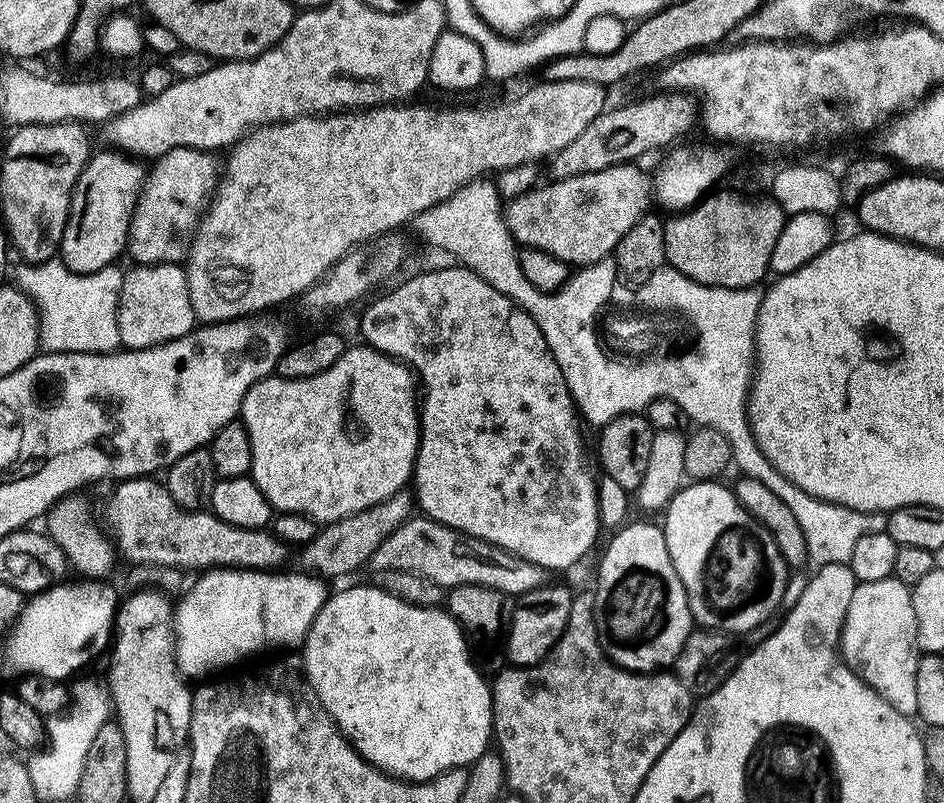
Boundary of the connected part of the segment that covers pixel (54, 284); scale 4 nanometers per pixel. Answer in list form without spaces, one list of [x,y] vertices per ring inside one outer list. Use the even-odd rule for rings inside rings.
[[[56,258],[46,261],[45,264],[20,262],[17,265],[15,283],[35,300],[36,311],[40,314],[40,348],[44,352],[115,352],[121,347],[116,307],[120,301],[124,272],[119,267],[103,268],[94,274],[83,276],[71,272]]]

